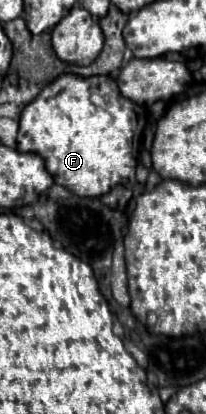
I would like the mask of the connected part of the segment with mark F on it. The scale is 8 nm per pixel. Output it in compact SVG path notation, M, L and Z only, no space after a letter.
M62 74L24 108L18 150L42 156L54 182L76 196L102 196L116 184L134 188L138 142L146 128L144 118L144 108L124 98L112 78Z

